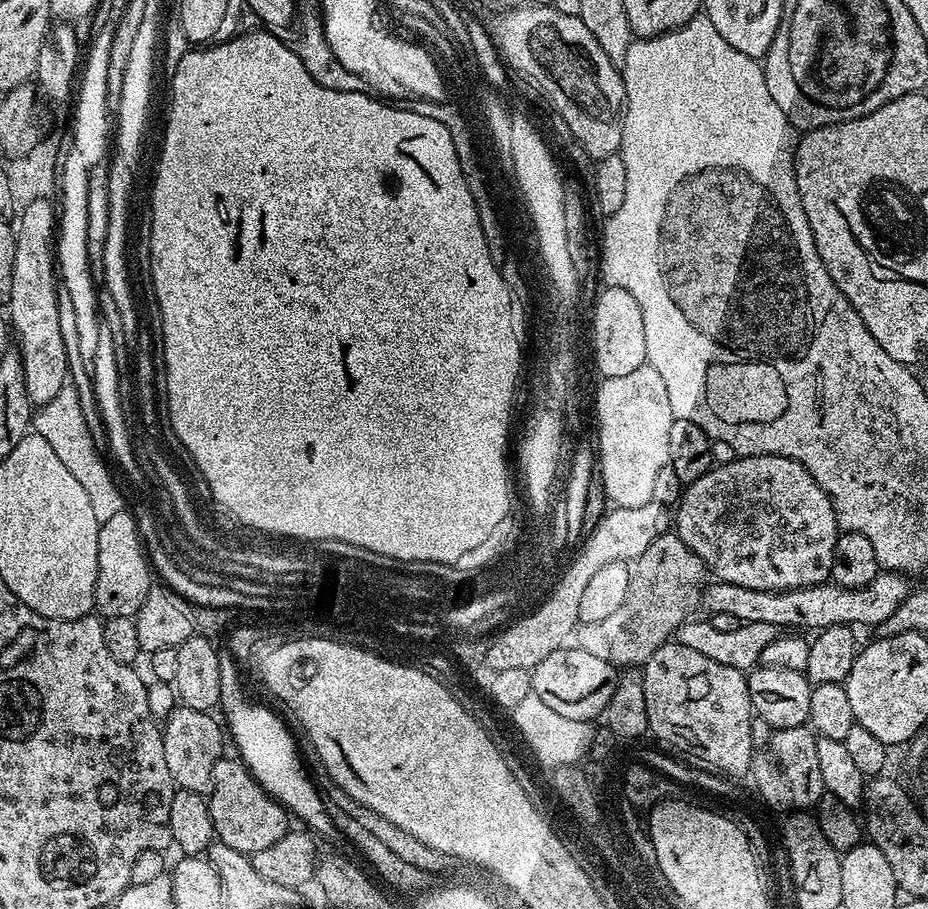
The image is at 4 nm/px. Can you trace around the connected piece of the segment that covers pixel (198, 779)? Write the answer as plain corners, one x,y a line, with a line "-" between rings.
177,707
167,717
163,725
164,749
166,750
166,766
170,770
170,778
177,789
185,788
201,794
211,789
214,779
214,766
225,755
224,738
226,732
215,720
212,712
199,712
193,708

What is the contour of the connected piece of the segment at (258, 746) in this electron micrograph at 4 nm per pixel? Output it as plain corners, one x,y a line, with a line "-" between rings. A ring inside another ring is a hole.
226,648
218,650
218,668
221,675
219,705
228,720
228,732
238,746
241,761
263,786
264,791
273,799
279,800
293,815
296,813
304,823
309,825
306,826
315,835
324,836
343,855
353,855
356,850
353,843
336,829
319,800
315,783
311,780
309,773
304,772
295,737
290,736
283,722
274,713
247,700
238,674
239,665

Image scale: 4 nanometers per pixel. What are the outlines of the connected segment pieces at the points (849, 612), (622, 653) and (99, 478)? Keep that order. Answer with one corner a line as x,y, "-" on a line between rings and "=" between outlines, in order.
887,570
881,571
862,588
843,588
834,583
819,584
813,588
797,588
789,590
773,590
771,592
762,592
760,590
746,590
744,586
734,586
733,584
722,584
719,582
704,592
704,608
708,614
716,612
729,612
734,618
740,620
741,624
752,622
773,623
779,630
792,630
794,626
800,628
814,628
821,630
830,628
835,624
846,624
857,626
856,624
867,624
873,626
886,620
890,614
898,610
898,606
910,593
910,586
903,575
=
675,534
659,536
630,568
626,598
610,618
580,624
574,632
575,647
595,654
602,662
617,666
642,666
662,645
669,643
677,628
685,623
688,586
706,569
696,555
=
66,386
54,394
54,398
46,404
41,404
34,412
35,435
46,438
50,442
54,454
70,470
70,475
86,490
86,498
90,498
90,506
94,510
94,518
101,525
106,523
114,514
125,511
124,496
104,461
105,453
94,446
94,438
90,438
90,426
86,426
86,414
82,414
82,402
78,398
78,390

